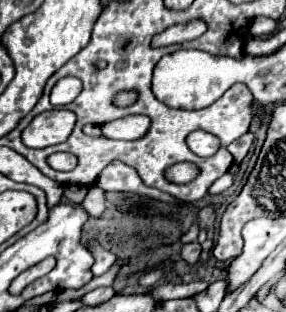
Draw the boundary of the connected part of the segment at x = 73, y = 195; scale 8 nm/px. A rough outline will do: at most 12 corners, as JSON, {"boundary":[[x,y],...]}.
{"boundary":[[65,186],[63,194],[71,202],[81,202],[87,194],[83,186]]}

